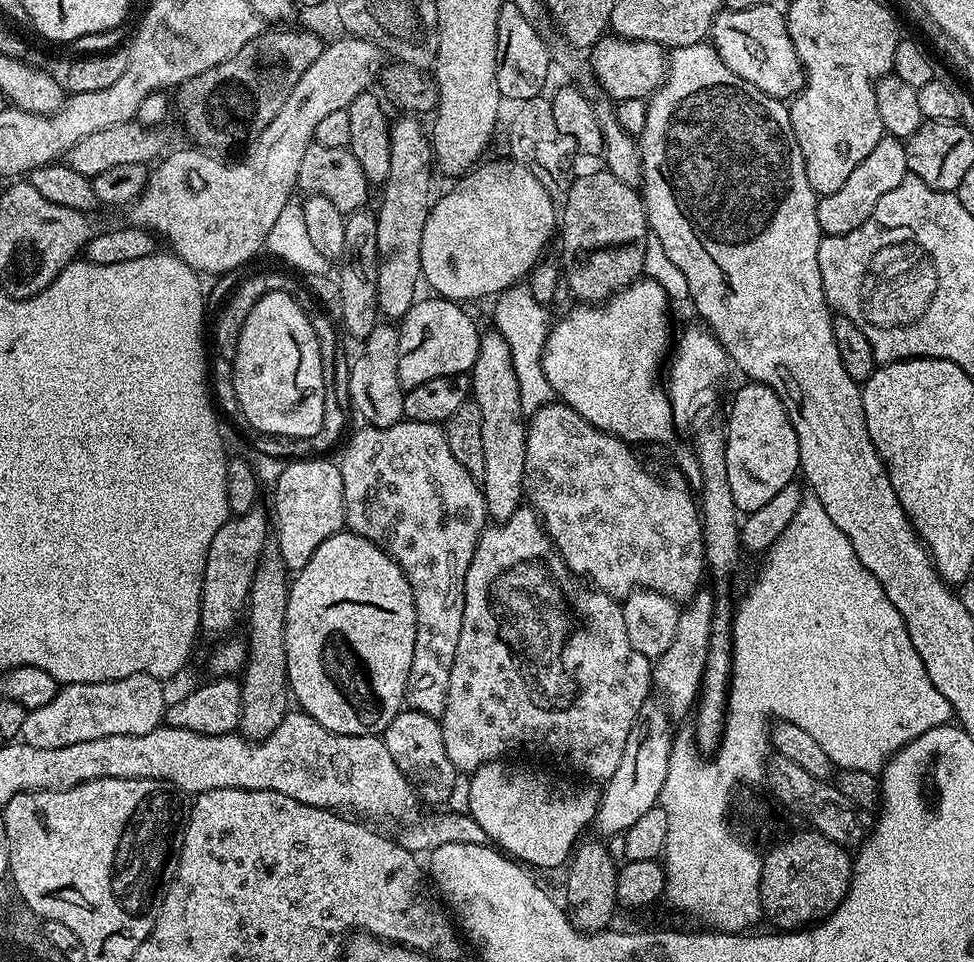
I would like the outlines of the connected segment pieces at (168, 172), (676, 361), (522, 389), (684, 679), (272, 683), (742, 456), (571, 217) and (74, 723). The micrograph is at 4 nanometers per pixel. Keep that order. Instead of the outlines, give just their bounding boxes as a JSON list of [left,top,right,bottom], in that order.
[[130,34,382,276],[666,327,730,422],[493,282,554,414],[652,590,714,717],[238,542,290,742],[726,382,800,514],[558,170,650,302],[20,672,166,748]]

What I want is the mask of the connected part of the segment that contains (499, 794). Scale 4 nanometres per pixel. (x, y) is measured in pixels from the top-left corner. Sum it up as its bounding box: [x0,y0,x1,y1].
[466,762,601,869]

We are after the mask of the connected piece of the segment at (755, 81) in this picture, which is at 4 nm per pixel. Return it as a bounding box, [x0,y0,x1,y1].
[710,2,806,100]

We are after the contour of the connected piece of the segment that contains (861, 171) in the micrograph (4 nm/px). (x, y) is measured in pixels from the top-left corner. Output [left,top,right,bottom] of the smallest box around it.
[817,135,909,235]

